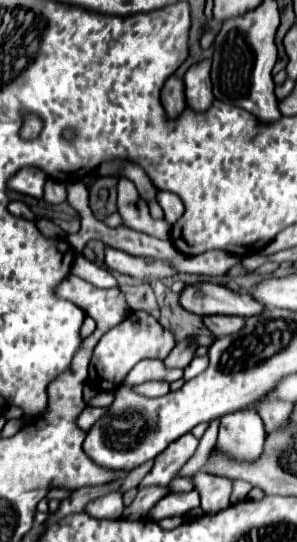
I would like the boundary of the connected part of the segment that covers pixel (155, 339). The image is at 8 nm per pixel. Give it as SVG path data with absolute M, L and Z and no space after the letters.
M134 311L130 313L122 323L112 327L102 335L98 341L92 361L90 361L90 375L88 375L88 385L96 391L110 391L116 389L128 371L142 359L164 359L174 347L174 335L164 329L152 315L146 311Z

